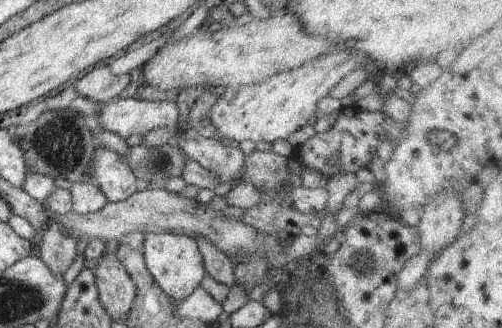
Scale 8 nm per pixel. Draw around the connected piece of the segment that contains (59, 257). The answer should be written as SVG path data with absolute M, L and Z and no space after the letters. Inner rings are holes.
M49 222L38 236L35 252L41 261L51 269L53 275L63 275L77 255L78 240L67 235L59 223Z

